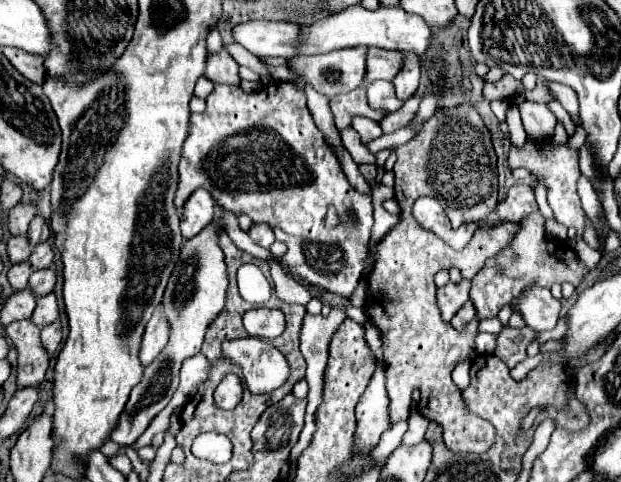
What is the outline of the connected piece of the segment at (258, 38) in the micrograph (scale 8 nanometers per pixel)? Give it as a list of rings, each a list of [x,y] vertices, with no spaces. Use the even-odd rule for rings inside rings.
[[[248,20],[232,28],[232,38],[240,46],[244,46],[248,52],[256,56],[284,56],[292,58],[296,56],[294,44],[300,38],[300,24],[284,22],[284,20]]]

